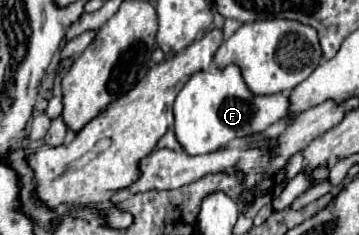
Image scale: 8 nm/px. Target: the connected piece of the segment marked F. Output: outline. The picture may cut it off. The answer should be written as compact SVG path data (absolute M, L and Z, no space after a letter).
M236 64L216 72L196 72L180 90L174 102L174 132L184 152L198 156L216 152L232 138L266 130L270 124L284 120L288 114L288 92L272 96L256 96L248 90Z

